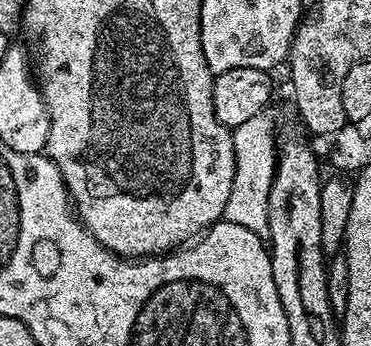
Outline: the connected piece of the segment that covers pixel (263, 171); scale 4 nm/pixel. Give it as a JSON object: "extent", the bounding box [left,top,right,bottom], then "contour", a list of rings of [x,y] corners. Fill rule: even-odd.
{"extent":[224,112,278,231],"contour":[[[268,112],[255,115],[255,119],[247,119],[247,123],[232,130],[235,147],[235,183],[231,183],[231,196],[227,198],[224,220],[239,223],[239,227],[247,227],[254,231],[263,225],[263,199],[269,196],[269,182],[273,180],[273,172],[277,170],[278,146],[273,145],[273,121]]]}

